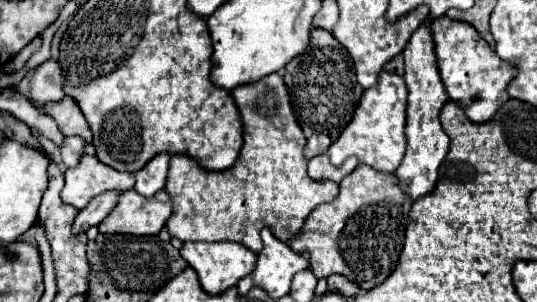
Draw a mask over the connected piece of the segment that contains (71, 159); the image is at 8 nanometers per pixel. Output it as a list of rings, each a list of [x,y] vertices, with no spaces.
[[[66,137],[64,145],[60,147],[62,151],[62,161],[66,167],[76,167],[84,155],[84,145],[86,141],[82,137]]]

